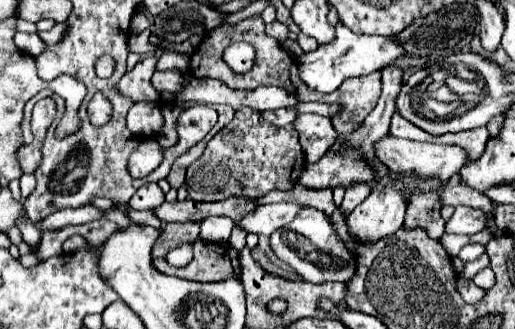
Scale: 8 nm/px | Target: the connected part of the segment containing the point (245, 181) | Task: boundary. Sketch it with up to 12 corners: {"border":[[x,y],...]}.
{"border":[[245,107],[189,165],[193,201],[291,189],[291,125]]}

